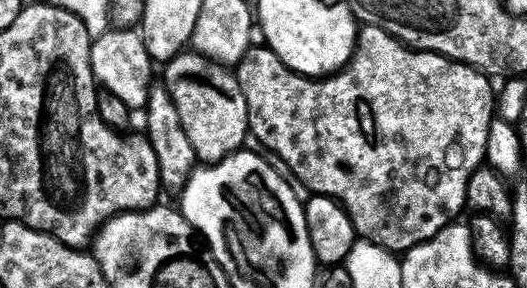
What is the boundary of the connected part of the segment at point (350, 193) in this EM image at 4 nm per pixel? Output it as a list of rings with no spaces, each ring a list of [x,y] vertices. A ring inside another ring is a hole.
[[[369,25],[361,27],[358,48],[352,64],[325,80],[305,78],[303,74],[289,70],[280,60],[280,56],[276,56],[276,52],[269,48],[255,49],[247,54],[237,69],[236,78],[248,100],[253,137],[255,139],[258,137],[311,190],[309,192],[311,195],[334,199],[349,214],[359,239],[365,240],[371,246],[384,248],[395,256],[402,256],[407,250],[432,241],[437,234],[441,234],[457,219],[454,217],[461,210],[463,212],[467,209],[466,193],[469,182],[478,170],[483,169],[487,161],[486,149],[490,139],[490,130],[496,121],[496,90],[494,94],[495,83],[483,71],[476,70],[472,66],[465,66],[462,62],[454,62],[451,58],[444,57],[443,54],[427,54],[413,49],[399,42],[382,25]]]

